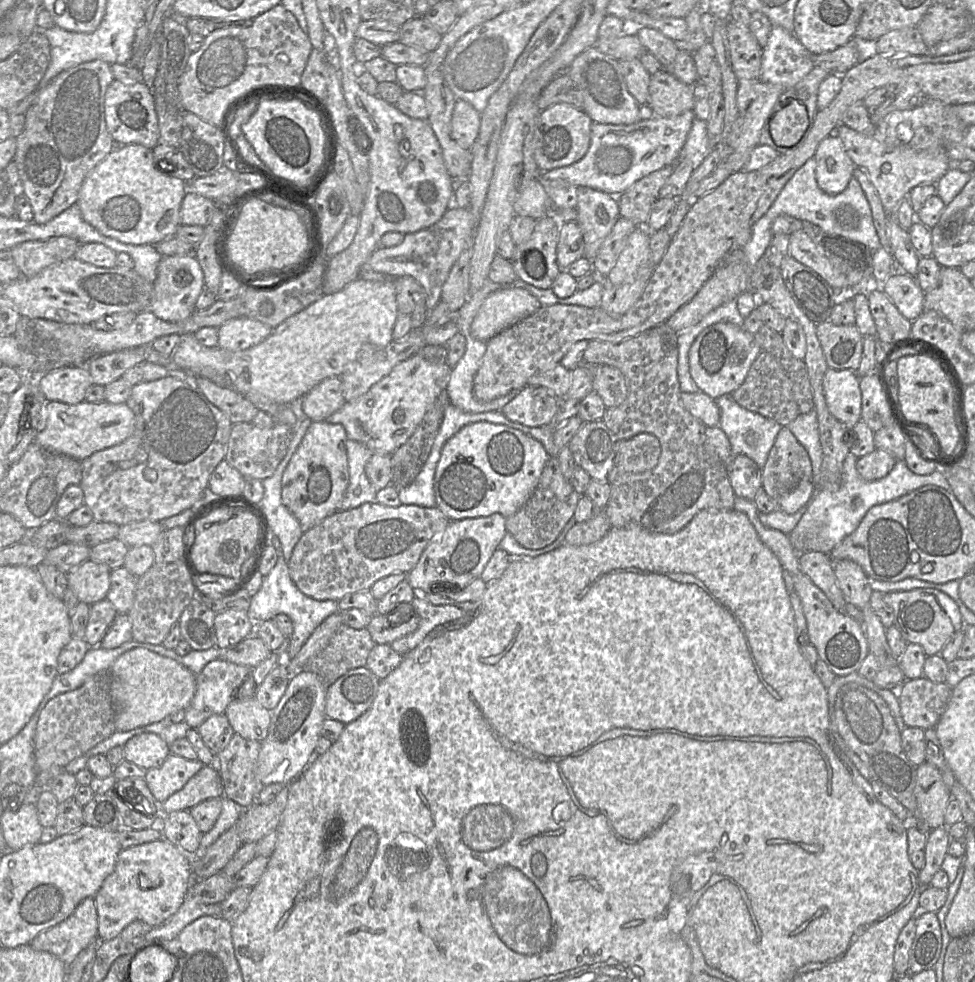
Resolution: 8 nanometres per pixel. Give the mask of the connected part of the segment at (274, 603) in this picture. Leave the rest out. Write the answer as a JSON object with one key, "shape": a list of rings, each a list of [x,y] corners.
{"shape":[[[278,556],[273,569],[263,578],[259,591],[251,597],[248,610],[249,617],[254,622],[272,620],[278,614],[286,614],[293,623],[293,632],[289,637],[286,660],[291,660],[300,651],[312,632],[331,614],[340,611],[338,601],[316,600],[302,593],[292,581],[288,562],[284,556]]]}

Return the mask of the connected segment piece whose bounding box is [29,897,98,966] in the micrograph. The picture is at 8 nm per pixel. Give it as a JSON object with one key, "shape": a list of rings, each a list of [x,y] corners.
{"shape":[[[85,898],[61,923],[39,933],[29,945],[49,952],[69,966],[77,955],[98,939],[98,914],[95,900]]]}

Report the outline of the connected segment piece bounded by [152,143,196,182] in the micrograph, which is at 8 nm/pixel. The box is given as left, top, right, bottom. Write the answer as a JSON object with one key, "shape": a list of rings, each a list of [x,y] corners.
{"shape":[[[157,143],[152,149],[154,165],[164,174],[179,178],[185,182],[193,180],[196,175],[182,152],[170,145]]]}

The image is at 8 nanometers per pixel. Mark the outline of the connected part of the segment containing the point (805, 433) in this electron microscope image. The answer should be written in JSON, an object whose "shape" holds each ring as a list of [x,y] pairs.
{"shape":[[[812,409],[808,413],[799,414],[786,427],[808,452],[812,463],[812,481],[818,487],[823,452],[820,444],[816,411]]]}

